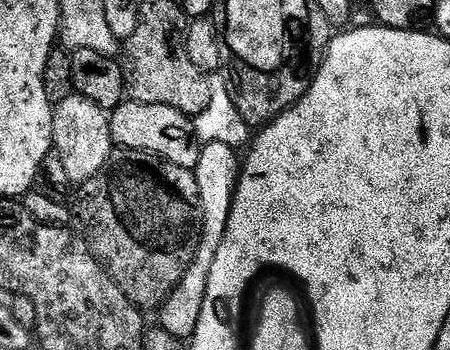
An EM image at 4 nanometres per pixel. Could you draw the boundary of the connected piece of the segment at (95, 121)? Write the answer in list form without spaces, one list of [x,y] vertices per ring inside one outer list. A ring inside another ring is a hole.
[[[80,96],[65,98],[53,106],[51,146],[55,158],[61,161],[61,170],[76,184],[90,182],[114,153],[113,138],[109,135],[109,117],[106,111],[91,100]]]

